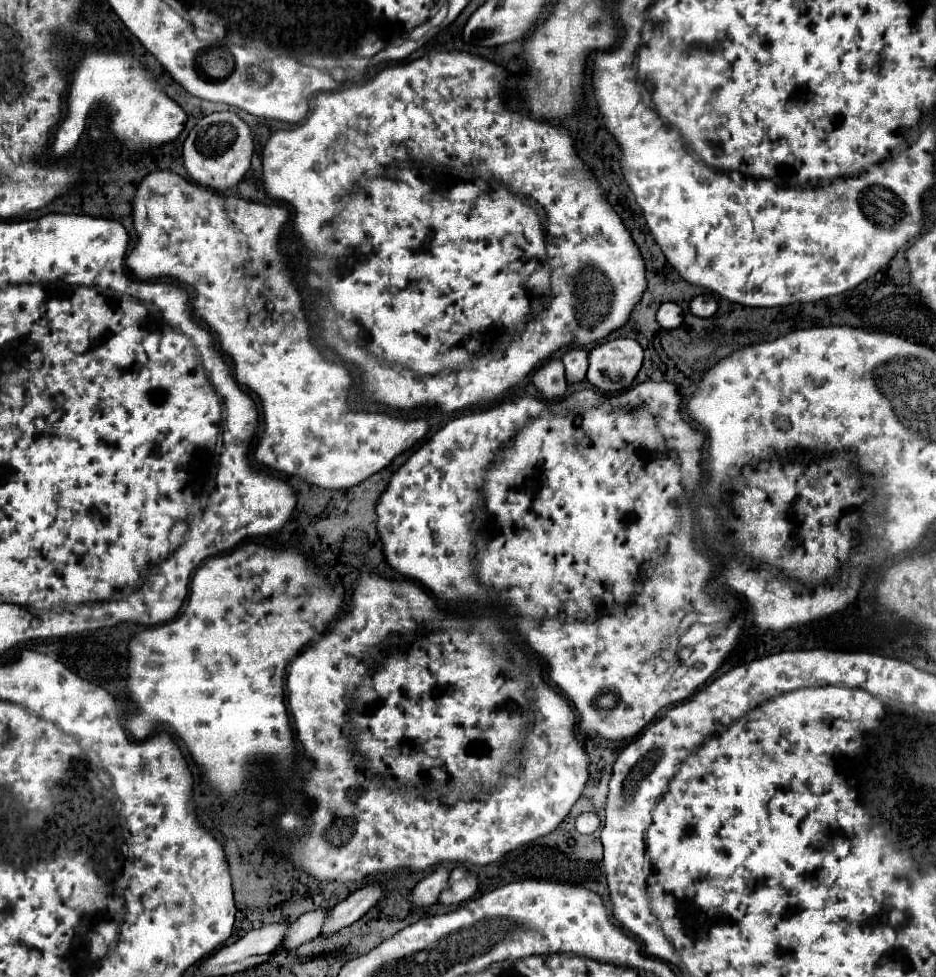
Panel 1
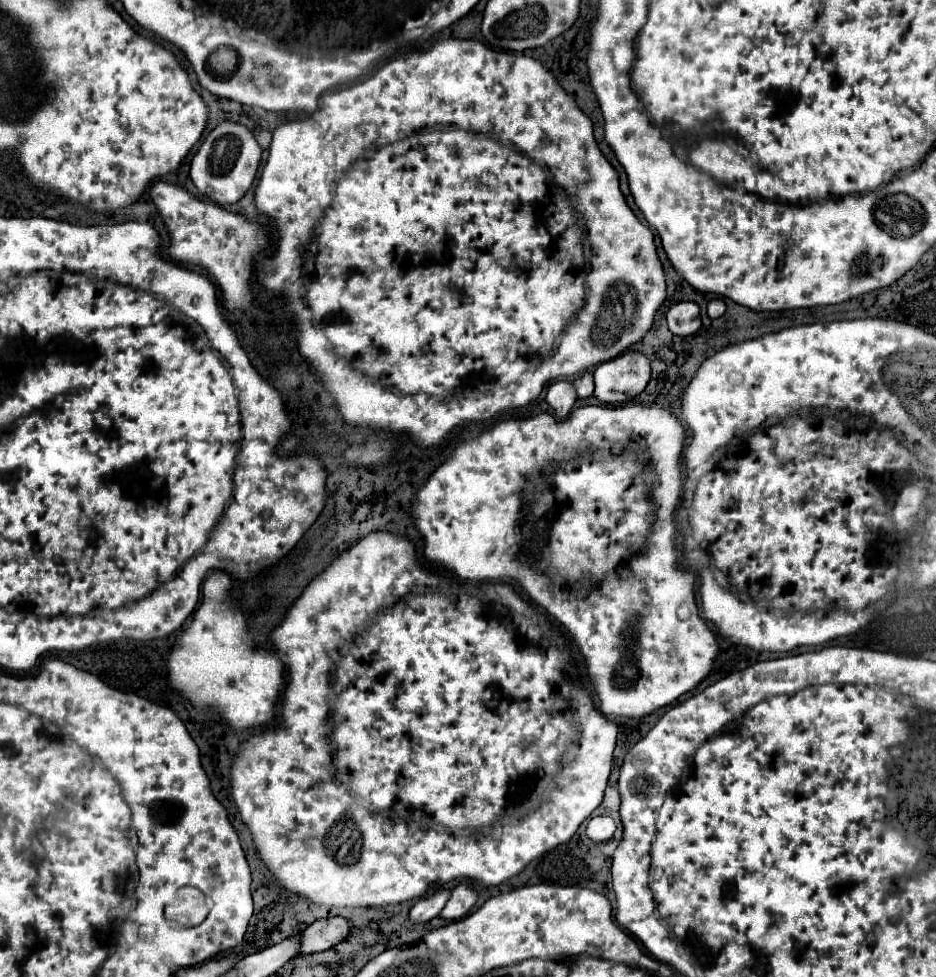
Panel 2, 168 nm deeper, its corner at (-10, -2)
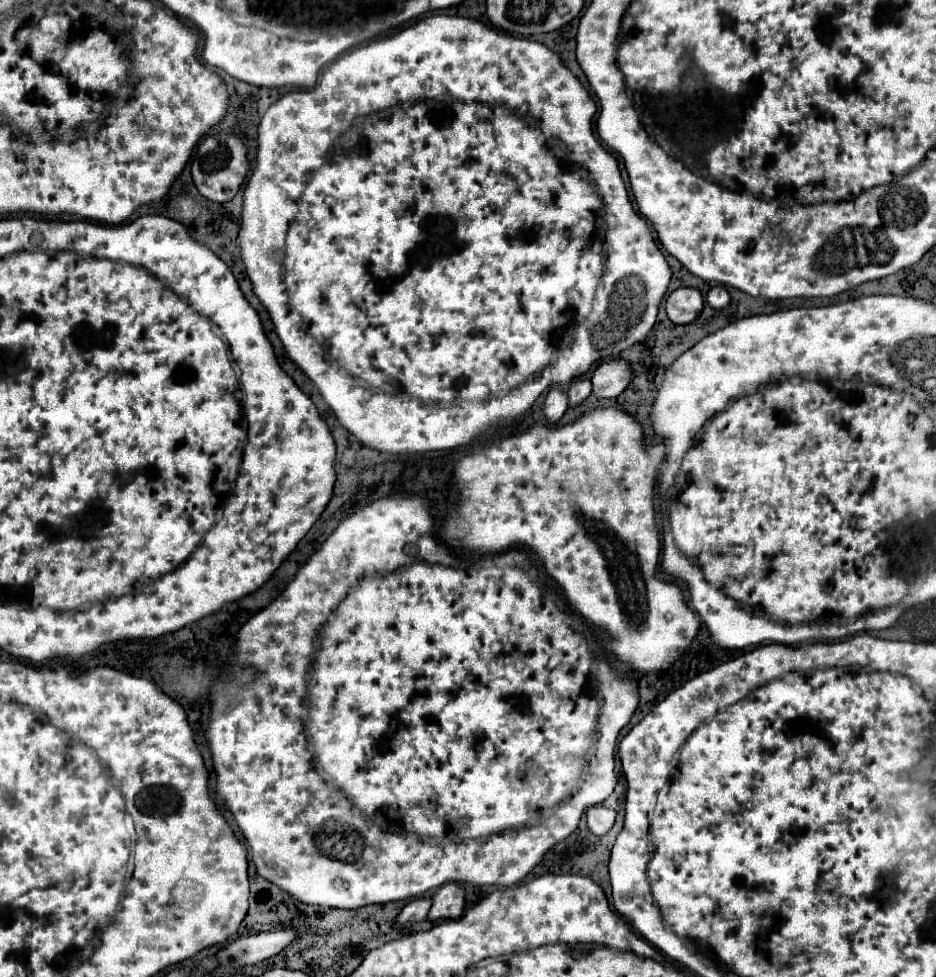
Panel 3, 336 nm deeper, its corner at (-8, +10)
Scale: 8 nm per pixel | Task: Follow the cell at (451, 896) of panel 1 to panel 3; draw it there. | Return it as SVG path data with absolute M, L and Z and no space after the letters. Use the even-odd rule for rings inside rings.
M447 883L433 895L431 901L433 905L429 909L429 921L457 919L463 915L465 909L465 891L457 883Z

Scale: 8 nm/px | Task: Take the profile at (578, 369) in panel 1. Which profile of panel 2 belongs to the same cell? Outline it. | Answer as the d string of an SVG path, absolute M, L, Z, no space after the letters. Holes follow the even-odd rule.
M589 373L581 375L579 379L575 379L573 385L575 385L579 397L589 397L593 393L593 375L589 375Z

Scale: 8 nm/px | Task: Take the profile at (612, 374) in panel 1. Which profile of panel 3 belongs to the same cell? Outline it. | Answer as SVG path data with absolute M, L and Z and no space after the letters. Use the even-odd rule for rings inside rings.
M611 359L603 361L591 377L593 383L593 395L601 399L611 399L623 393L623 389L631 381L631 367L623 359Z

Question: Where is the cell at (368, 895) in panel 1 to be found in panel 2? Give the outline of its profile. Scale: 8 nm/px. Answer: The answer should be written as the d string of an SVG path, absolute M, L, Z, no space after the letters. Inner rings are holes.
M345 917L319 919L301 935L301 953L317 953L335 947L351 931L351 921Z

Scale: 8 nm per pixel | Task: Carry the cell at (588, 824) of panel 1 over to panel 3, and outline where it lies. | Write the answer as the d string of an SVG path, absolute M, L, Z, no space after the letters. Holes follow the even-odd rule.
M597 805L587 811L587 825L589 825L591 833L597 837L605 835L613 827L613 823L615 823L615 811L611 811L607 807Z

